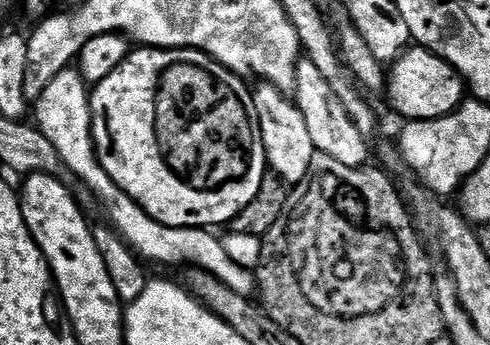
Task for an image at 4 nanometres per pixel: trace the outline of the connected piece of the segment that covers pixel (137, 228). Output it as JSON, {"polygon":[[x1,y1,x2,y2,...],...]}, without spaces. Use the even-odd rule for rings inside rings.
{"polygon":[[68,70,57,74,49,86,33,104,34,121,38,130,53,142,53,150,61,158,66,171,71,171,97,199,103,203,107,211,110,227,126,240,127,244,138,253,144,261,152,260,155,264,183,264,200,268,215,275,225,286,234,293,254,297,259,290,256,273,250,268,241,266,229,258,229,250,225,250,222,239,214,231,206,228,167,228,158,224,105,170,99,165,99,155,95,153,95,139,91,133,91,92,83,78,82,72],[147,259,147,260,146,260]]}

